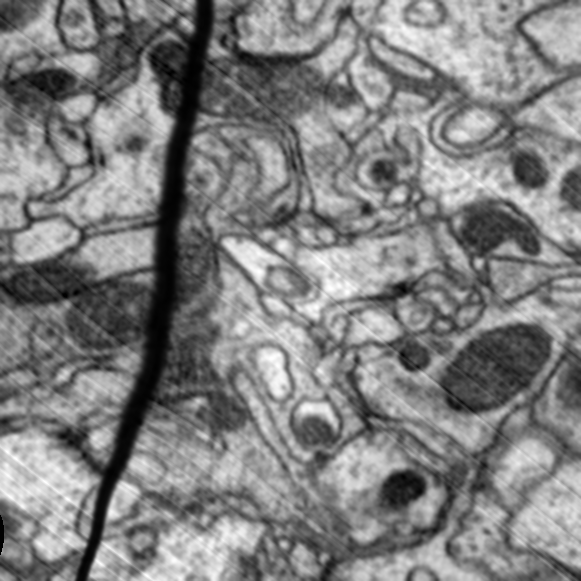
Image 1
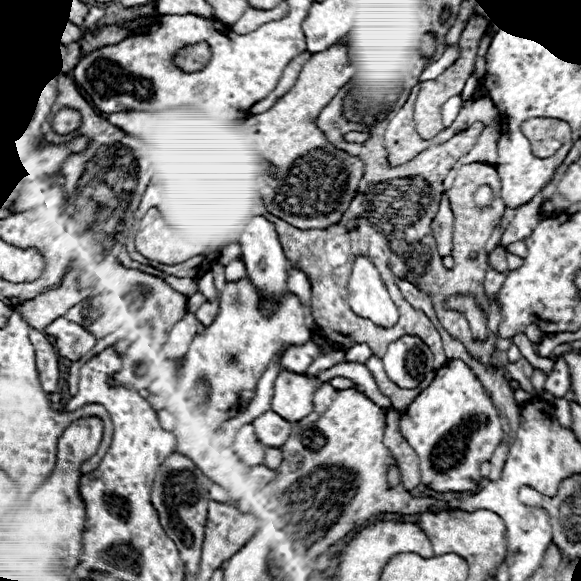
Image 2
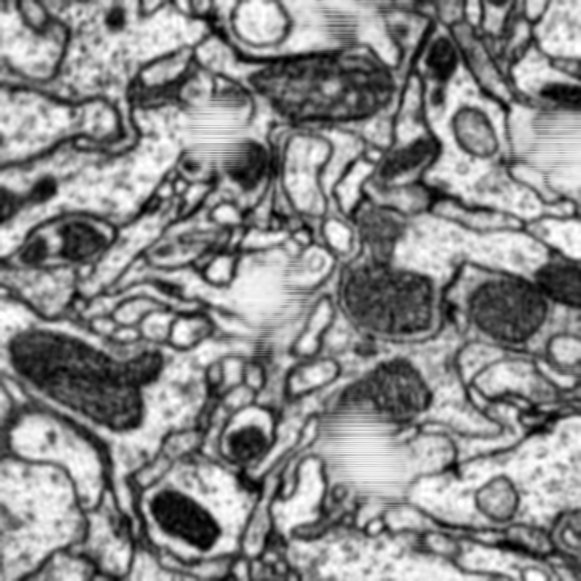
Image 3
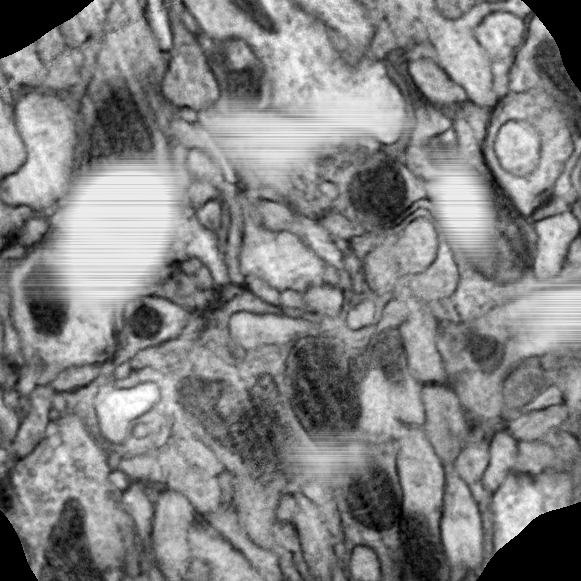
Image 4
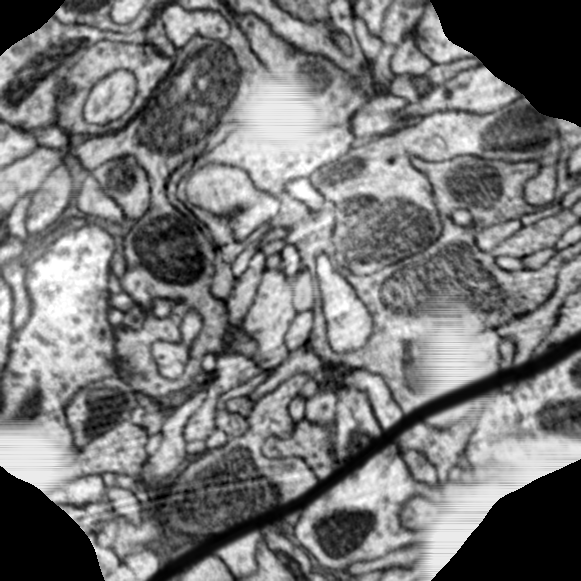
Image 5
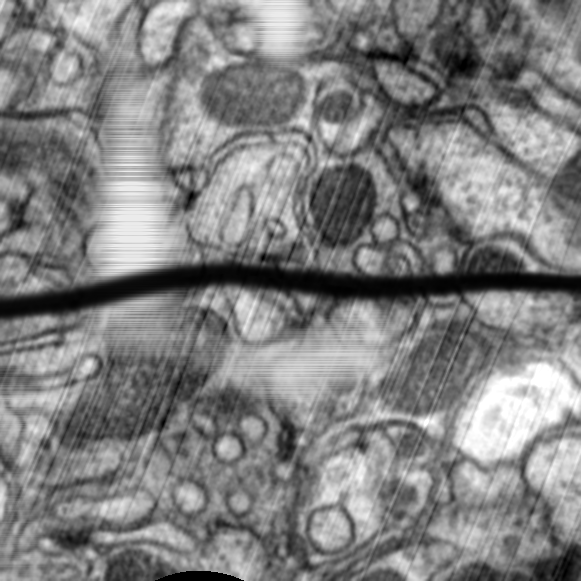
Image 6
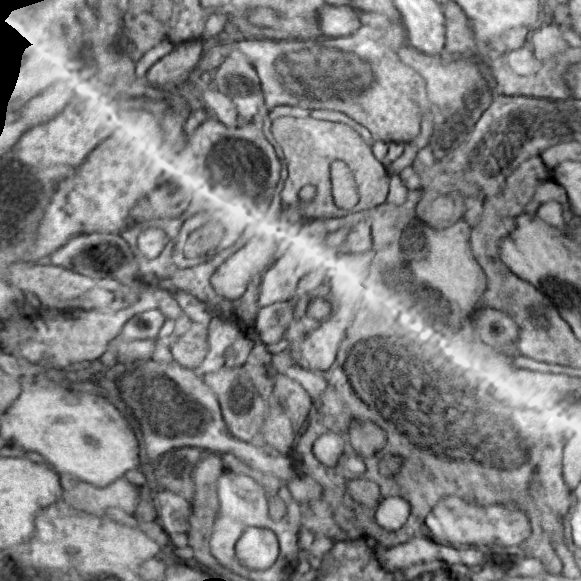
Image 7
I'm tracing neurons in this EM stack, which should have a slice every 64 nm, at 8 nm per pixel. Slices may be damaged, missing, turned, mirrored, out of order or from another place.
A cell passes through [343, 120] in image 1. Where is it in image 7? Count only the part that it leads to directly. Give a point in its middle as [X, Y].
[237, 79]

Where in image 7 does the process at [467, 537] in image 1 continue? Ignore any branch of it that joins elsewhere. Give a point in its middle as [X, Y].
[125, 494]

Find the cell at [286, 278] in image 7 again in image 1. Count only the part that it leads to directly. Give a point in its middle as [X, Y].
[383, 268]

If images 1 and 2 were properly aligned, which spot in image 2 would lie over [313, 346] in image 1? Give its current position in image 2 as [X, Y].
[339, 342]

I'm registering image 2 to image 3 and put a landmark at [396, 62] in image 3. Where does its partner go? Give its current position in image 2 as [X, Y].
[93, 131]

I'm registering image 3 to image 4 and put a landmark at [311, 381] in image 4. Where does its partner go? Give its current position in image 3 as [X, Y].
[384, 311]

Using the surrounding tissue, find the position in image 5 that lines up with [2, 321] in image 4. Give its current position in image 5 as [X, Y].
[379, 571]

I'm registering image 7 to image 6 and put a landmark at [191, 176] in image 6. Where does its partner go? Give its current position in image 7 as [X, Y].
[388, 149]

